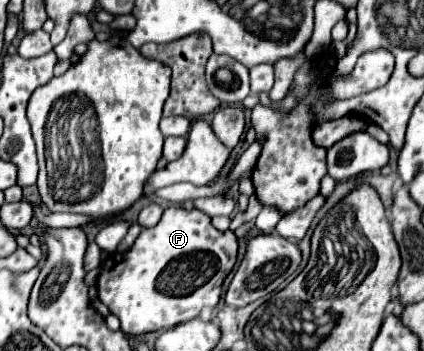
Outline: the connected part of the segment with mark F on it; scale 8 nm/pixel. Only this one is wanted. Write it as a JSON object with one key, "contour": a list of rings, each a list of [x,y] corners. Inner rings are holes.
{"contour":[[[168,207],[162,215],[162,219],[156,223],[156,227],[150,227],[150,229],[142,229],[142,233],[138,235],[138,239],[134,241],[134,245],[126,251],[126,253],[110,253],[102,265],[100,265],[100,273],[98,273],[98,281],[96,281],[96,289],[98,289],[98,299],[110,309],[112,315],[116,315],[120,319],[120,325],[122,325],[122,331],[128,333],[128,335],[144,335],[144,333],[154,333],[154,331],[160,331],[160,329],[172,329],[180,323],[186,323],[194,317],[200,315],[200,311],[204,307],[216,307],[218,301],[220,301],[220,295],[222,295],[222,283],[226,279],[226,275],[232,271],[234,263],[236,263],[236,255],[238,255],[238,239],[236,235],[228,229],[226,233],[224,231],[218,231],[212,223],[210,223],[210,217],[204,215],[202,211],[198,209],[184,209],[184,207]]]}

